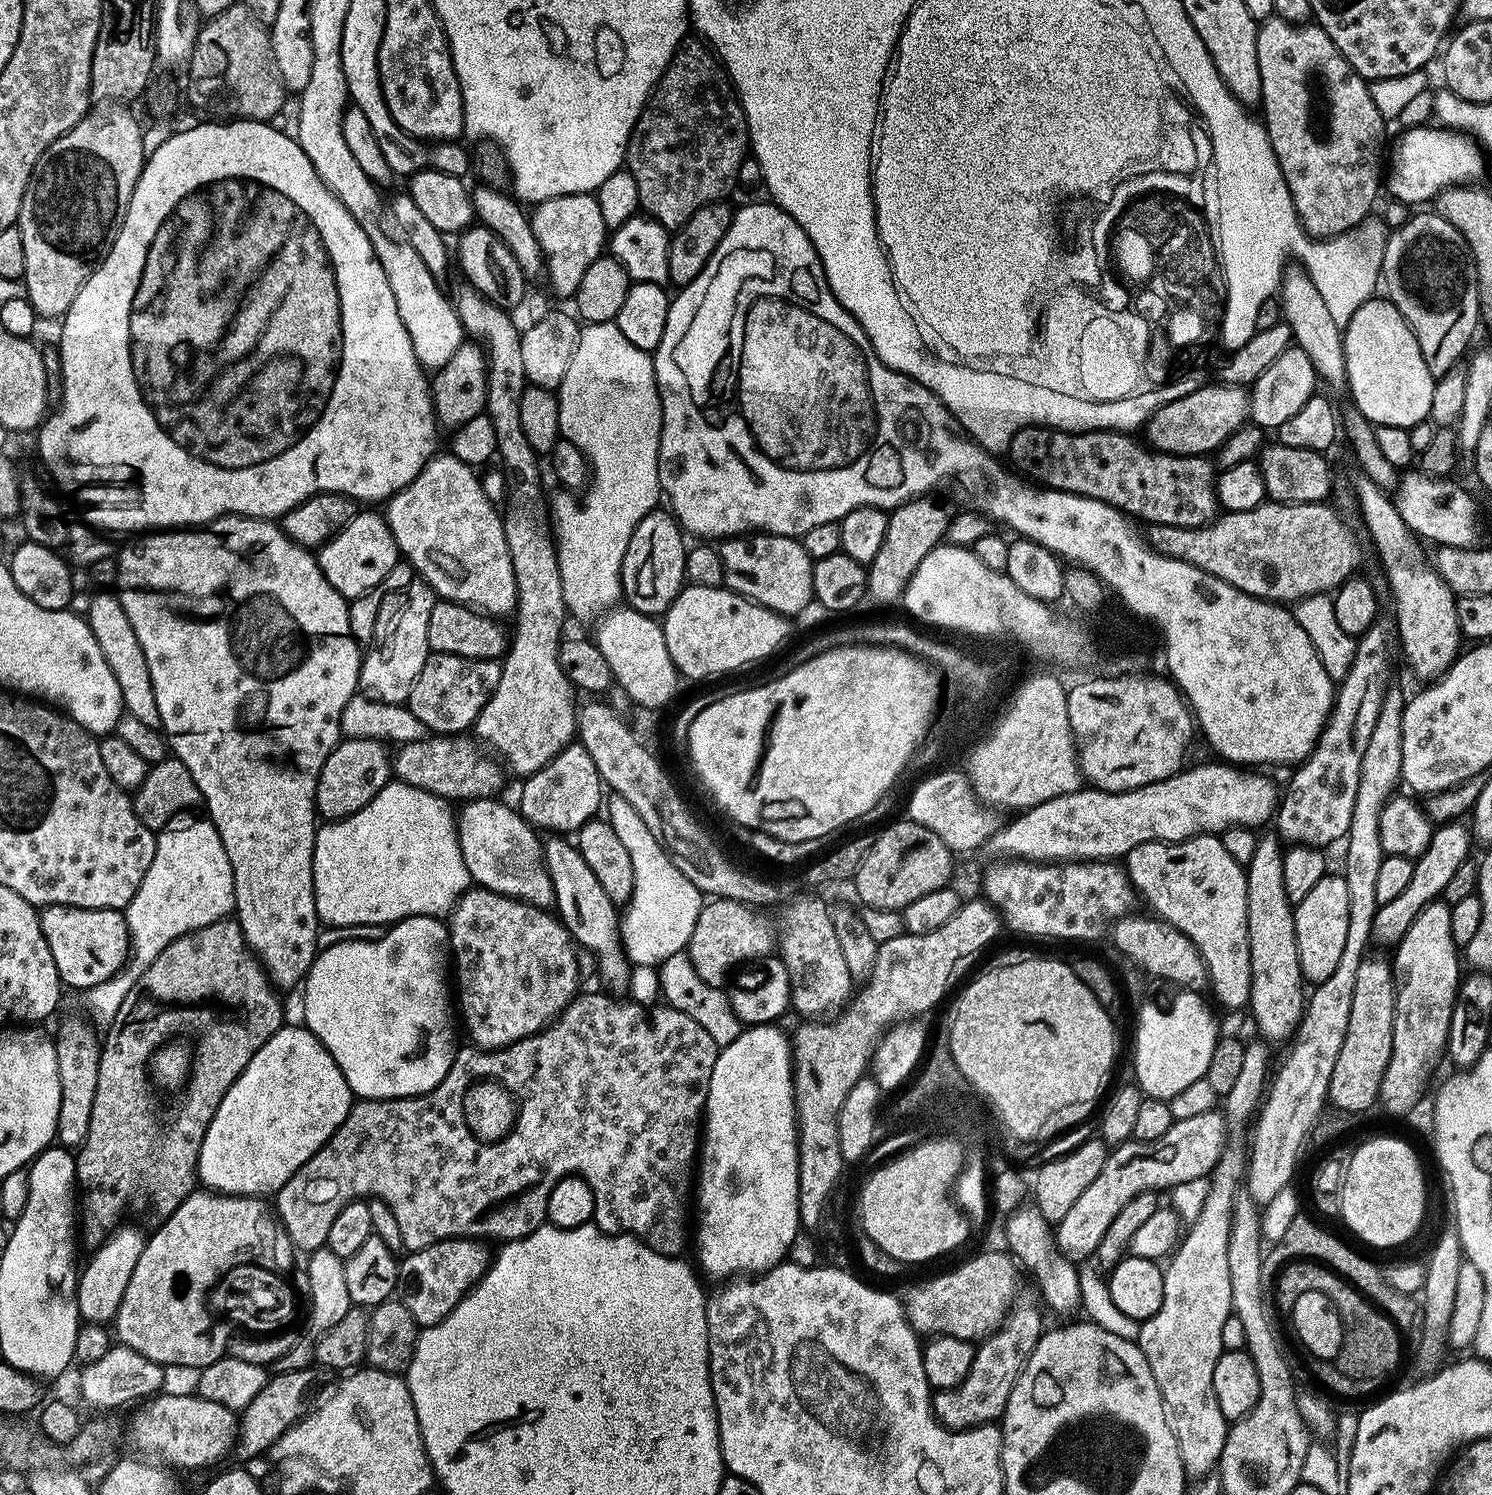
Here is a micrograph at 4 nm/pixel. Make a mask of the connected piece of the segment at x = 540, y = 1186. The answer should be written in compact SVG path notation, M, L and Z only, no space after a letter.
M600 992L577 995L548 1027L514 1042L509 1048L473 1050L471 1047L461 1047L452 1059L446 1078L442 1078L436 1088L422 1093L421 1096L396 1096L392 1100L357 1099L342 1126L338 1126L335 1134L288 1179L286 1186L282 1186L280 1191L275 1193L274 1212L279 1224L286 1230L293 1249L300 1251L301 1248L304 1254L311 1254L325 1247L330 1225L333 1224L338 1210L342 1210L342 1206L351 1200L365 1198L386 1202L386 1206L394 1210L394 1218L398 1222L402 1242L408 1252L417 1252L443 1240L521 1240L546 1223L550 1190L554 1190L556 1183L567 1176L580 1176L594 1194L596 1227L610 1236L635 1236L636 1239L649 1244L658 1254L679 1257L683 1253L680 1251L683 1250L684 1243L687 1240L689 1243L690 1240L688 1204L690 1208L690 1201L694 1196L694 1169L698 1164L698 1149L702 1144L704 1103L708 1097L710 1074L714 1074L714 1062L720 1048L716 1046L714 1039L710 1038L705 1027L680 1010L669 1006L645 1006Z

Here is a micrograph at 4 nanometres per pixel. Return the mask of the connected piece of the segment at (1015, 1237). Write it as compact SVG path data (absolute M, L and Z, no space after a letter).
M1025 1202L1013 1212L1007 1213L1005 1220L1008 1220L1004 1224L1007 1251L1021 1265L1032 1264L1032 1272L1040 1283L1040 1292L1044 1295L1049 1310L1060 1316L1077 1311L1080 1308L1080 1276L1077 1265L1057 1248L1053 1225L1044 1217L1042 1210L1038 1210L1035 1203Z

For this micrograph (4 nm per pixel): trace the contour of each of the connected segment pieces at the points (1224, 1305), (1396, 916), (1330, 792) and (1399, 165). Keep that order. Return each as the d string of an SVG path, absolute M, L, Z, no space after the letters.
M1225 1143L1224 1153L1220 1155L1207 1177L1208 1193L1202 1202L1202 1210L1198 1218L1191 1221L1189 1228L1192 1229L1189 1232L1187 1229L1186 1235L1179 1241L1178 1251L1167 1261L1164 1268L1162 1306L1158 1306L1158 1314L1143 1321L1140 1326L1138 1343L1154 1374L1154 1382L1158 1382L1166 1422L1170 1426L1170 1434L1174 1434L1174 1442L1178 1442L1178 1454L1182 1458L1184 1475L1188 1478L1203 1478L1219 1465L1222 1446L1226 1446L1230 1427L1230 1421L1218 1407L1218 1398L1214 1398L1214 1366L1218 1366L1218 1358L1225 1351L1222 1346L1222 1326L1226 1323L1226 1318L1234 1312L1234 1298L1230 1294L1228 1243L1232 1229L1232 1207L1238 1195L1236 1186L1241 1185L1245 1174L1245 1145Z
M1449 822L1441 824L1435 829L1430 838L1430 846L1426 846L1426 854L1422 854L1414 862L1414 874L1410 878L1406 890L1394 898L1394 902L1379 905L1373 918L1371 939L1380 944L1395 946L1410 930L1414 918L1420 911L1432 903L1433 900L1443 897L1448 888L1450 878L1454 878L1454 870L1462 866L1462 862L1469 859L1468 847L1473 847L1474 841L1469 825L1464 822Z
M1380 624L1372 625L1364 632L1363 636L1357 639L1355 657L1345 678L1337 687L1332 705L1332 714L1328 717L1328 722L1321 732L1316 747L1308 755L1308 759L1303 761L1295 769L1292 781L1288 784L1288 789L1283 789L1282 799L1274 813L1275 831L1279 833L1285 841L1293 845L1306 844L1309 848L1327 849L1327 844L1332 844L1335 840L1343 841L1350 830L1351 818L1354 813L1355 799L1358 795L1359 774L1362 766L1363 754L1366 752L1367 743L1374 732L1376 720L1378 720L1379 710L1383 702L1383 696L1388 687L1388 674L1385 666L1386 652L1386 632Z
M1416 126L1404 131L1396 140L1393 148L1391 145L1388 156L1388 167L1386 172L1386 188L1391 193L1389 195L1400 200L1409 206L1415 206L1422 202L1428 203L1435 199L1443 190L1448 187L1460 186L1469 183L1472 176L1472 166L1474 164L1474 148L1476 149L1475 139L1461 131L1455 131L1443 126Z

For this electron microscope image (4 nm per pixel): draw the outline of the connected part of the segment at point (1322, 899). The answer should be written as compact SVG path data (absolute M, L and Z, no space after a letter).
M1325 874L1316 885L1294 905L1292 917L1298 942L1300 973L1309 985L1317 986L1326 982L1326 978L1337 969L1342 950L1346 945L1346 934L1349 929L1349 891L1343 875Z

